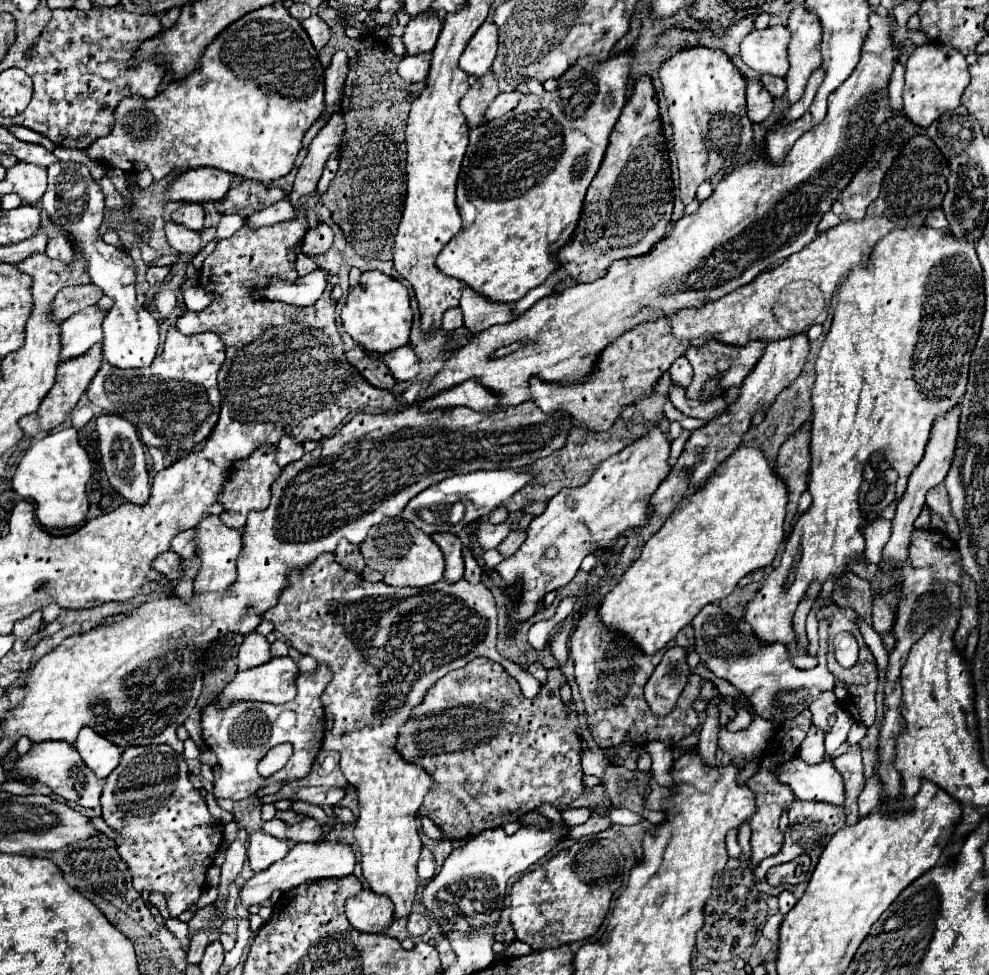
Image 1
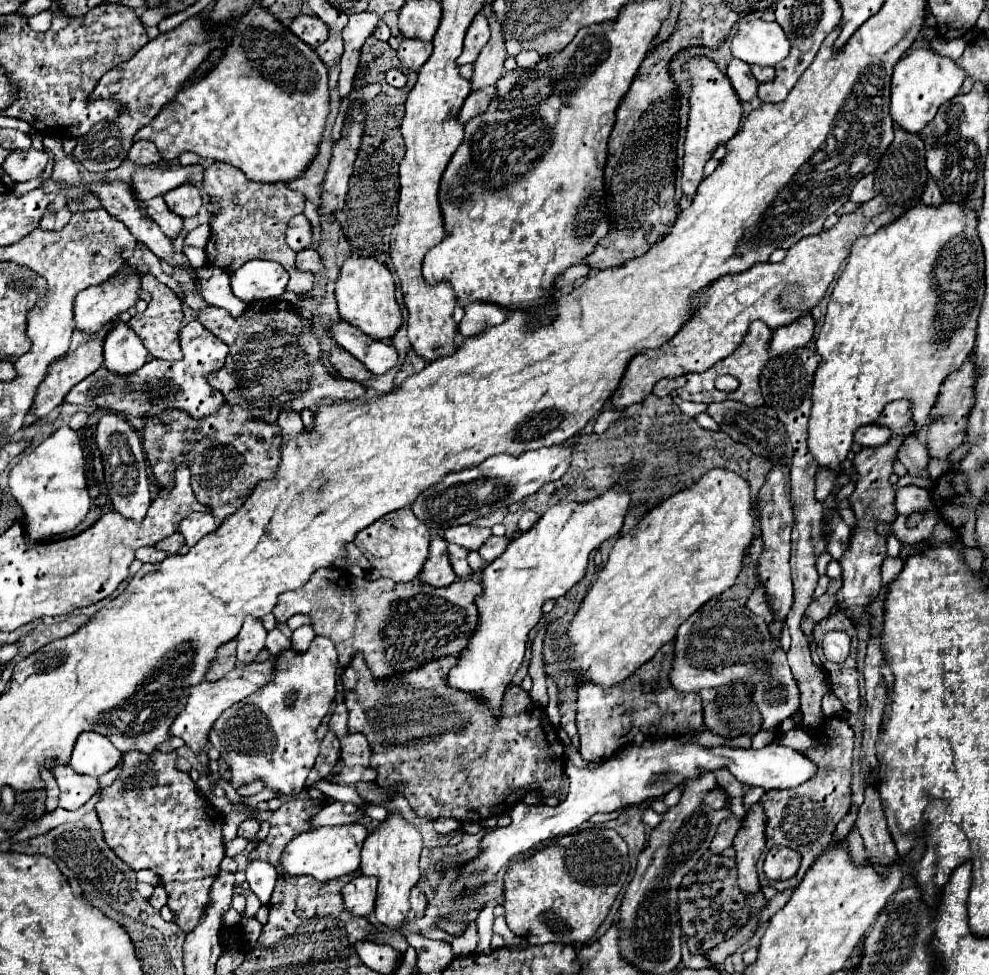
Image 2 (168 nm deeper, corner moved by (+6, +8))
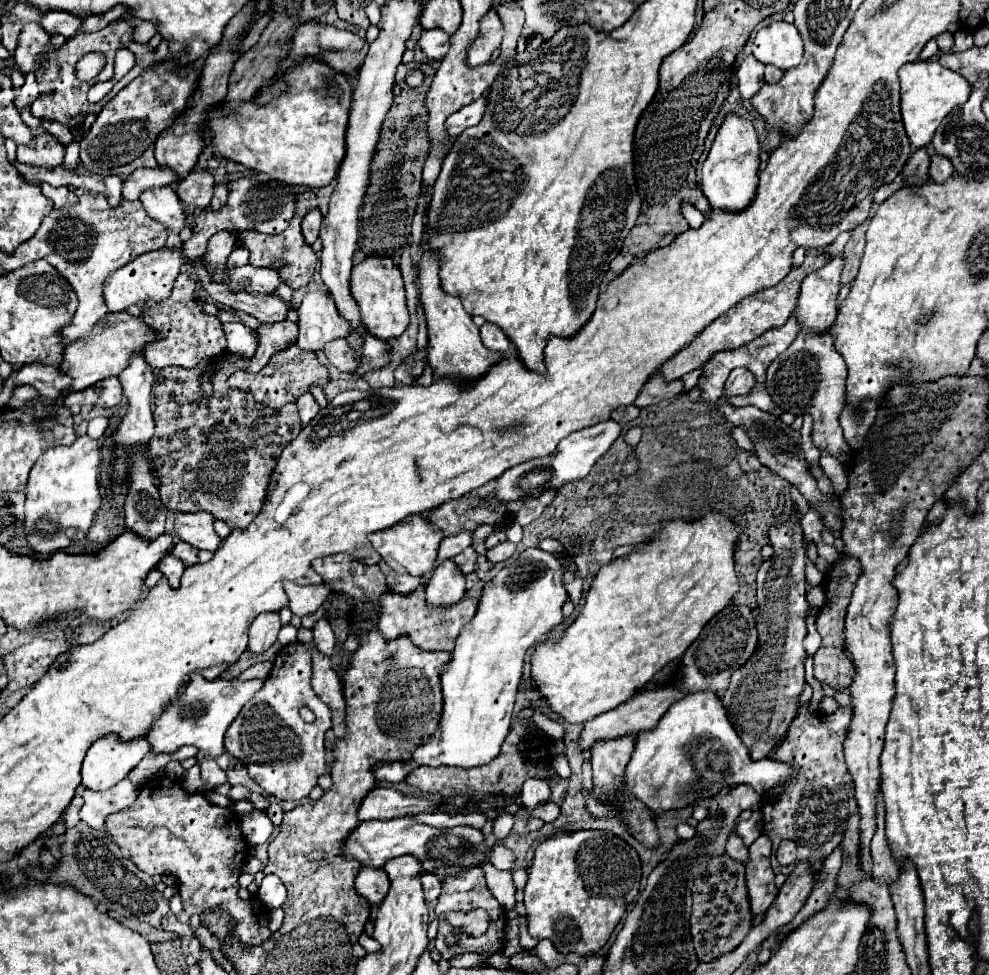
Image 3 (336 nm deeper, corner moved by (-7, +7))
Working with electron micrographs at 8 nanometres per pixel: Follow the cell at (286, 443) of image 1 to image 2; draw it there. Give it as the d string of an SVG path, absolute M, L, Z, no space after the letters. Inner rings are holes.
M281 410L277 424L283 430L283 442L299 436L303 432L303 422L301 422L301 414L295 410Z

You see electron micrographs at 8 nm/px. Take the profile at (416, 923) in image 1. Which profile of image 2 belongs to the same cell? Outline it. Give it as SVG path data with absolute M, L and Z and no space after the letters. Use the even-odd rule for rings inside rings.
M415 886L415 888L411 890L411 910L413 910L413 912L423 912L425 908L427 908L427 898L425 898L425 894L421 892L421 888Z

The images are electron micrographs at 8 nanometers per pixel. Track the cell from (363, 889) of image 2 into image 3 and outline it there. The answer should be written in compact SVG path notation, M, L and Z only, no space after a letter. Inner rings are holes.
M362 867L356 875L356 893L362 895L370 905L380 905L390 889L388 875L382 869Z

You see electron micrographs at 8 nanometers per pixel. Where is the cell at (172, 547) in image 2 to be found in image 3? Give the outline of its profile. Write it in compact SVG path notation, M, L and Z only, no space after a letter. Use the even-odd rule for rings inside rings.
M178 541L178 543L174 545L172 555L174 555L174 557L178 557L178 559L182 559L186 567L188 567L188 565L198 563L198 549L196 549L196 547L192 547L192 545L188 545L188 543L184 543L184 541Z

